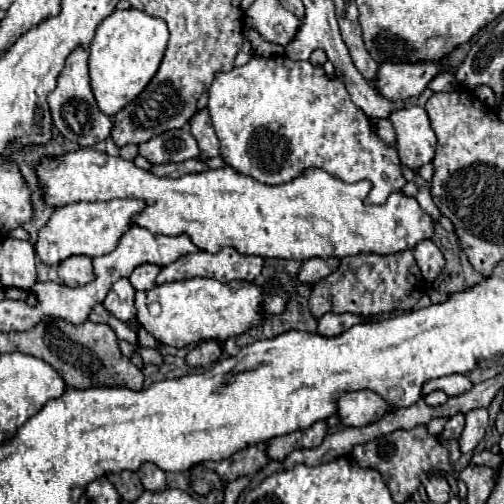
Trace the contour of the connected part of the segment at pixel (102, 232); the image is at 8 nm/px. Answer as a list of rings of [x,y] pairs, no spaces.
[[[122,198],[108,202],[78,202],[66,204],[58,208],[48,224],[40,230],[40,238],[36,242],[36,254],[46,264],[60,264],[68,256],[84,254],[84,256],[102,256],[118,246],[118,238],[134,224],[134,216],[146,208],[146,202]]]

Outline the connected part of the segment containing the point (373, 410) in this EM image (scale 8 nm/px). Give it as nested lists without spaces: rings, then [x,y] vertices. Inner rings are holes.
[[[370,390],[348,392],[338,398],[338,418],[344,426],[366,426],[380,420],[388,412],[388,404]]]

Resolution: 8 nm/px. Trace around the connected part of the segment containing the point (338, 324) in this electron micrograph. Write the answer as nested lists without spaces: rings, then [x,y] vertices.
[[[324,314],[322,318],[318,318],[318,334],[322,336],[334,336],[334,334],[342,334],[342,330],[348,330],[354,324],[364,322],[362,316],[356,314]]]

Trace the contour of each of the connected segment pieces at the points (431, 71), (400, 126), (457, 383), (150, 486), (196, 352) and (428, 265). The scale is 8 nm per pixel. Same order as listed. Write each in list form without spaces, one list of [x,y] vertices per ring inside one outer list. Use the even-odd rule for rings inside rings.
[[[420,62],[420,64],[380,64],[378,74],[374,78],[374,88],[388,98],[390,102],[396,100],[406,100],[410,96],[420,96],[422,90],[426,90],[426,84],[436,76],[436,72],[442,72],[442,64],[432,64],[432,62]]]
[[[422,106],[394,110],[388,120],[396,130],[396,150],[400,162],[412,170],[432,162],[436,152],[436,134]]]
[[[452,374],[452,376],[444,376],[444,378],[436,378],[424,384],[422,388],[422,396],[426,396],[432,390],[444,390],[448,396],[462,396],[466,394],[474,384],[470,382],[468,376],[464,374]]]
[[[144,462],[144,464],[138,468],[136,474],[140,476],[144,488],[150,490],[150,492],[154,492],[154,490],[164,490],[164,488],[166,488],[166,476],[164,476],[164,472],[162,472],[158,466],[154,466],[152,462]]]
[[[206,340],[196,344],[196,348],[192,348],[186,356],[188,366],[208,366],[218,362],[218,358],[222,356],[222,346],[218,340]]]
[[[432,240],[420,242],[414,248],[414,258],[416,258],[418,266],[420,266],[420,272],[422,272],[424,280],[428,280],[428,282],[434,282],[436,276],[440,274],[440,270],[444,268],[444,264],[446,264],[440,248]]]

